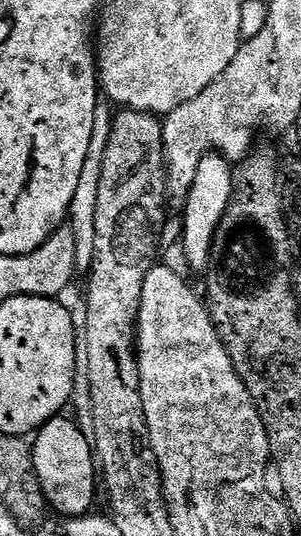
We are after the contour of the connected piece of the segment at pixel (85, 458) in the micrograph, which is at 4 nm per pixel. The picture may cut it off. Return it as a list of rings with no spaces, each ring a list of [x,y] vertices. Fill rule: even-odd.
[[[63,418],[51,419],[43,424],[34,436],[33,450],[37,477],[52,508],[60,507],[67,517],[86,516],[92,510],[91,502],[95,499],[97,459],[93,454],[92,440],[84,436],[82,429],[71,419],[70,423]]]

